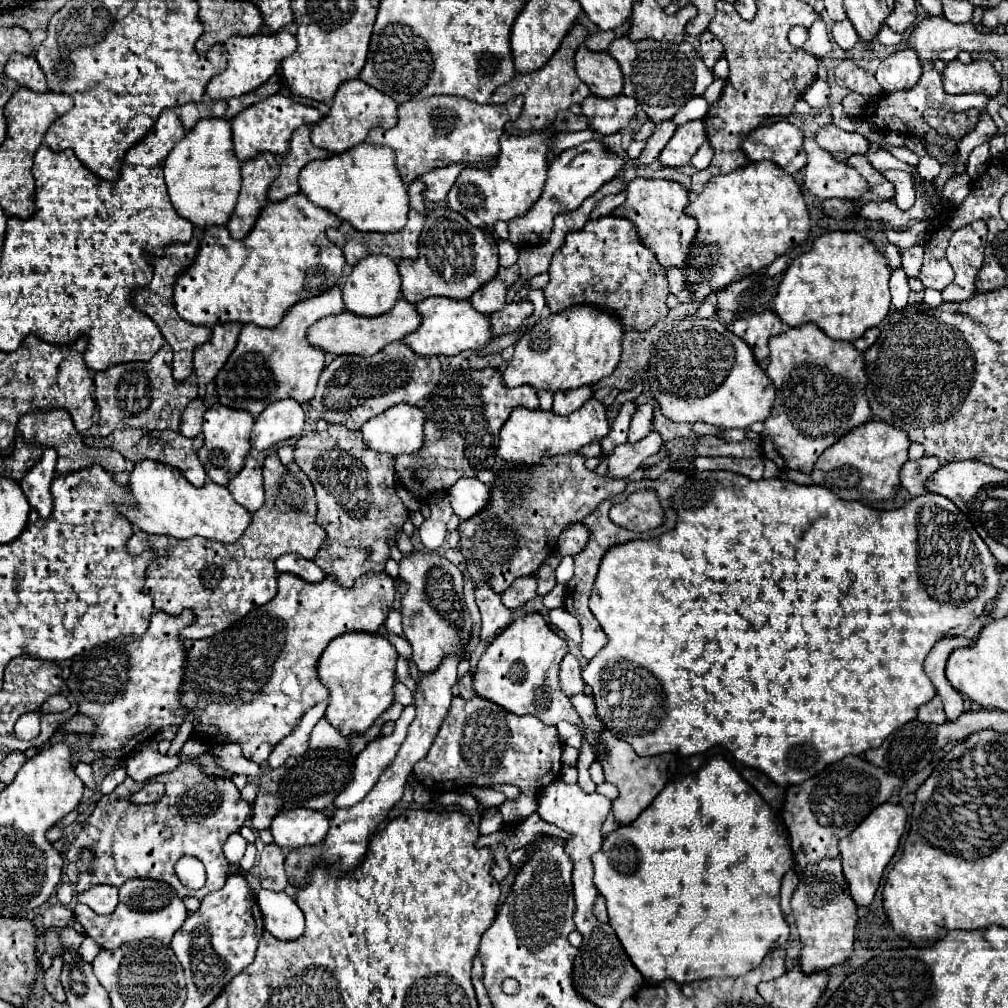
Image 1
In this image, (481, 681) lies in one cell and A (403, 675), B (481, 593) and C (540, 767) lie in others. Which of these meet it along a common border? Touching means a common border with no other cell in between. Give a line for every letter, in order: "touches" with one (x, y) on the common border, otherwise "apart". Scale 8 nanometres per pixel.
A: apart
B: touches (503, 629)
C: touches (514, 713)

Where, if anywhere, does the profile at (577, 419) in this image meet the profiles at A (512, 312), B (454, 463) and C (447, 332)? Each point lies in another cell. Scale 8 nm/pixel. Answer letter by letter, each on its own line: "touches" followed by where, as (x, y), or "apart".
A: apart
B: touches (506, 421)
C: apart

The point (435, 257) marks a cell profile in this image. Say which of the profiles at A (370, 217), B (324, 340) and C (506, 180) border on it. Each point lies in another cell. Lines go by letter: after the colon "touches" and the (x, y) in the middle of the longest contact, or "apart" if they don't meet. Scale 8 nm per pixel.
A: apart
B: touches (406, 300)
C: touches (466, 218)

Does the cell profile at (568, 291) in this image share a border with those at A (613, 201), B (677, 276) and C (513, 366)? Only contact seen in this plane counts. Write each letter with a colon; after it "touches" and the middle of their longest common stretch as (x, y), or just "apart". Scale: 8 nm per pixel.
A: touches (600, 217)
B: touches (667, 282)
C: touches (593, 306)

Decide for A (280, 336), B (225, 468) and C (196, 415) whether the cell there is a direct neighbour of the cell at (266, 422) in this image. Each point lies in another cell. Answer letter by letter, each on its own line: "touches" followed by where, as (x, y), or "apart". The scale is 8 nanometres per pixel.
A: touches (277, 401)
B: touches (250, 433)
C: apart

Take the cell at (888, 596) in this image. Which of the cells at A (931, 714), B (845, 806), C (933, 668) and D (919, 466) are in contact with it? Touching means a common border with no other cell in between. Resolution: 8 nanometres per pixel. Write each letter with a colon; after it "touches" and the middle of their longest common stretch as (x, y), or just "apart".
A: touches (923, 705)
B: touches (824, 767)
C: touches (928, 654)
D: touches (919, 495)

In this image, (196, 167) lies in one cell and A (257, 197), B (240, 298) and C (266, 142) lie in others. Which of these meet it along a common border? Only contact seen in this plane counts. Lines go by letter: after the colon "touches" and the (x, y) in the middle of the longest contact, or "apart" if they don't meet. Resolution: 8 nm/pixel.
A: touches (238, 194)
B: touches (212, 226)
C: touches (233, 144)

